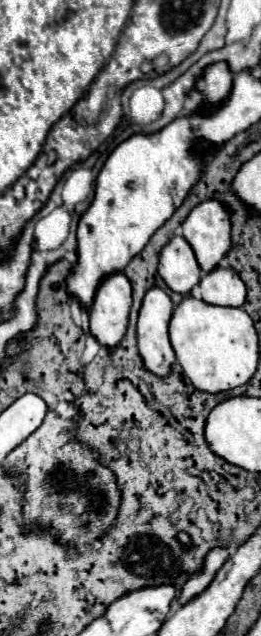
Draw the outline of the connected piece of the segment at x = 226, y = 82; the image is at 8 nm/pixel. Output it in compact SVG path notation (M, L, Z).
M226 64L210 66L198 82L198 90L204 94L204 106L220 104L232 88L232 72Z

